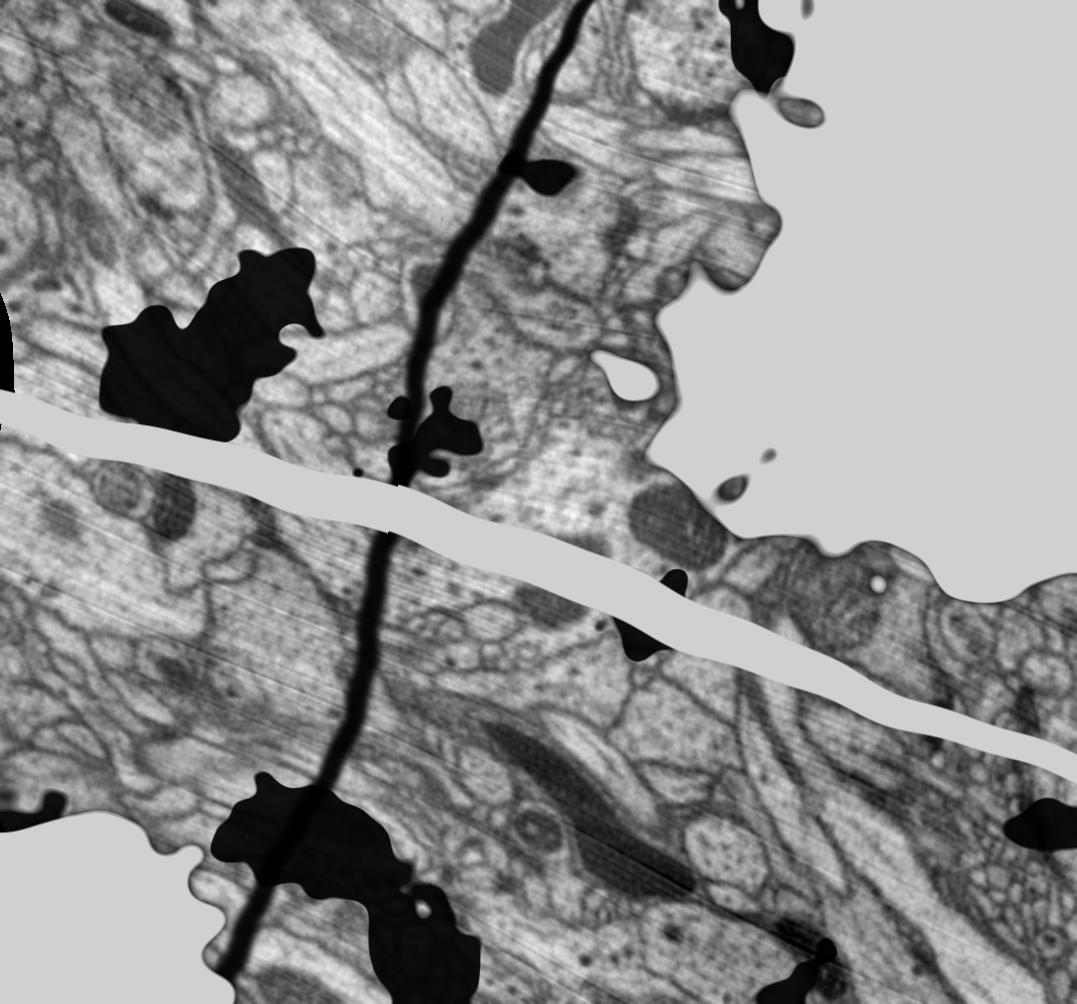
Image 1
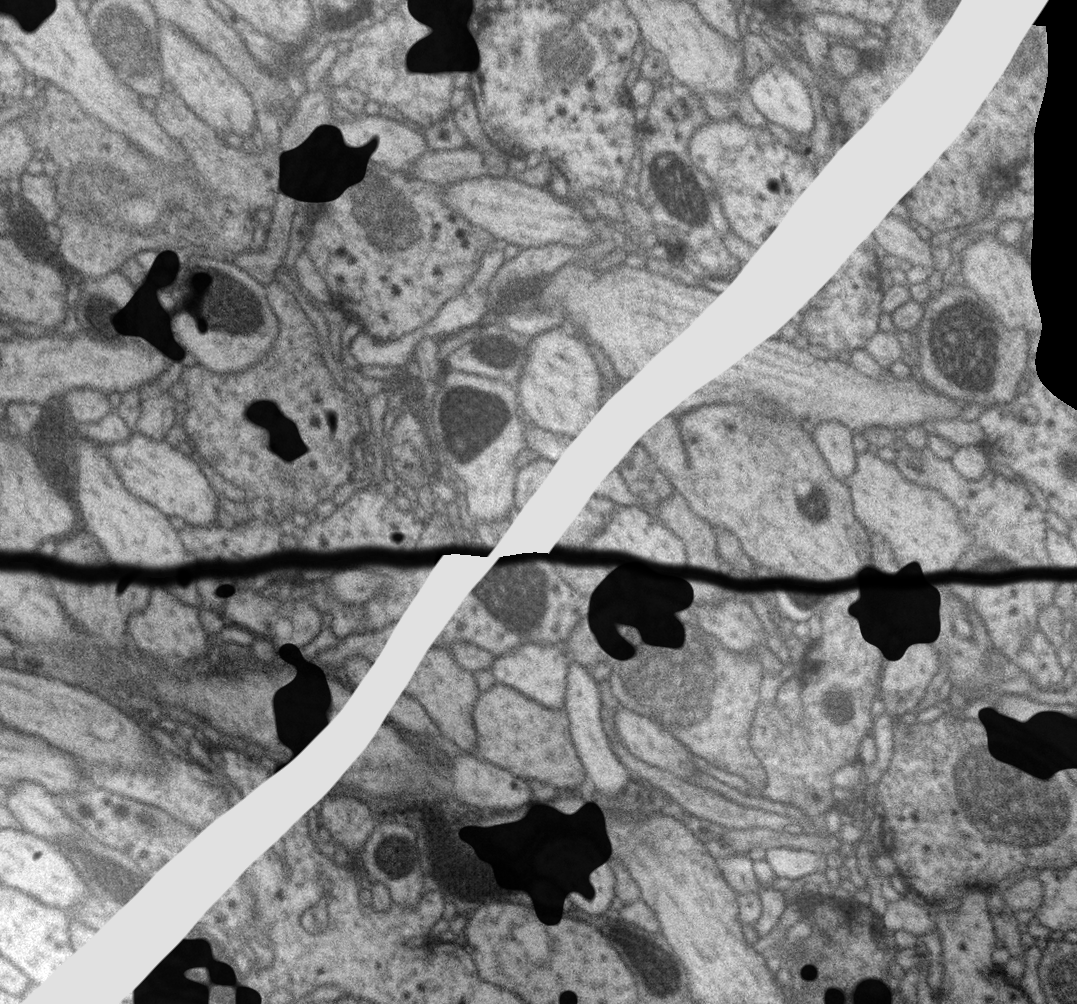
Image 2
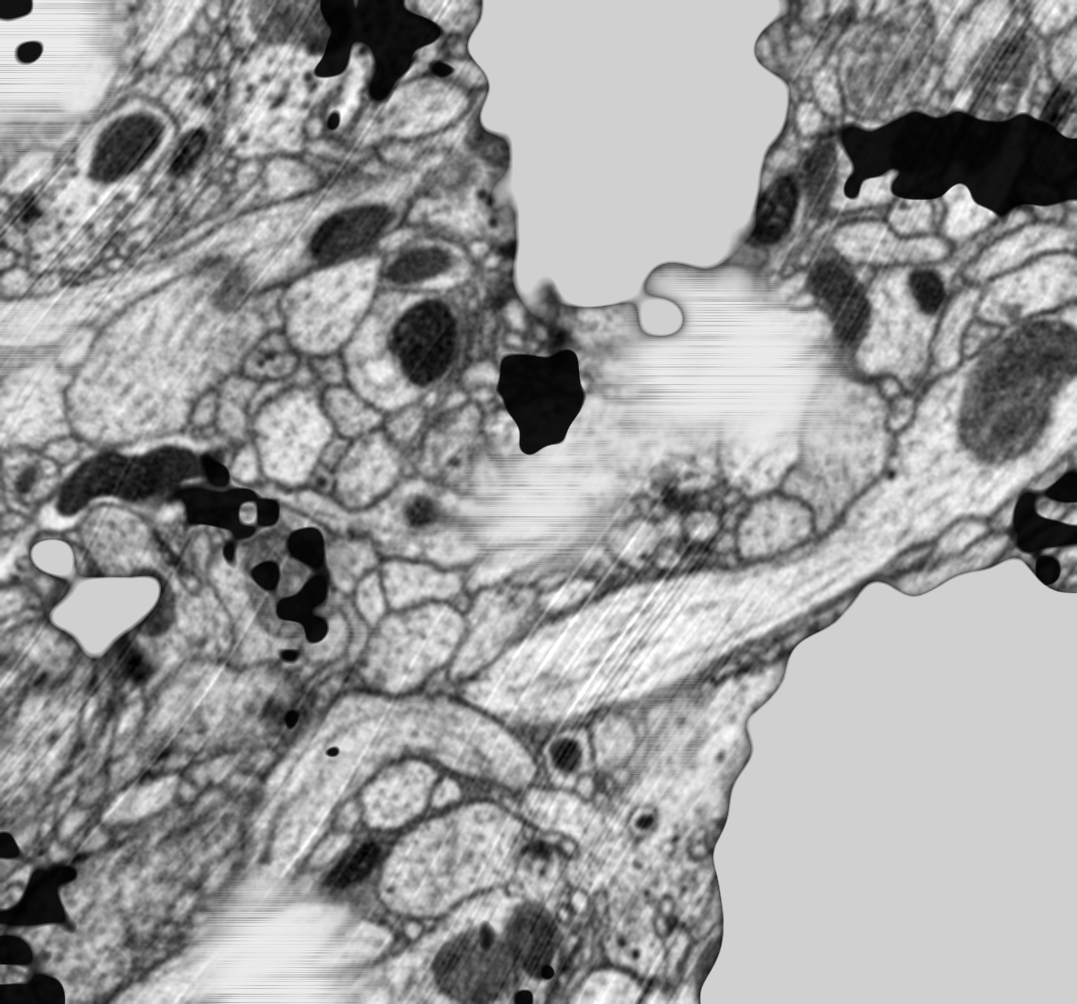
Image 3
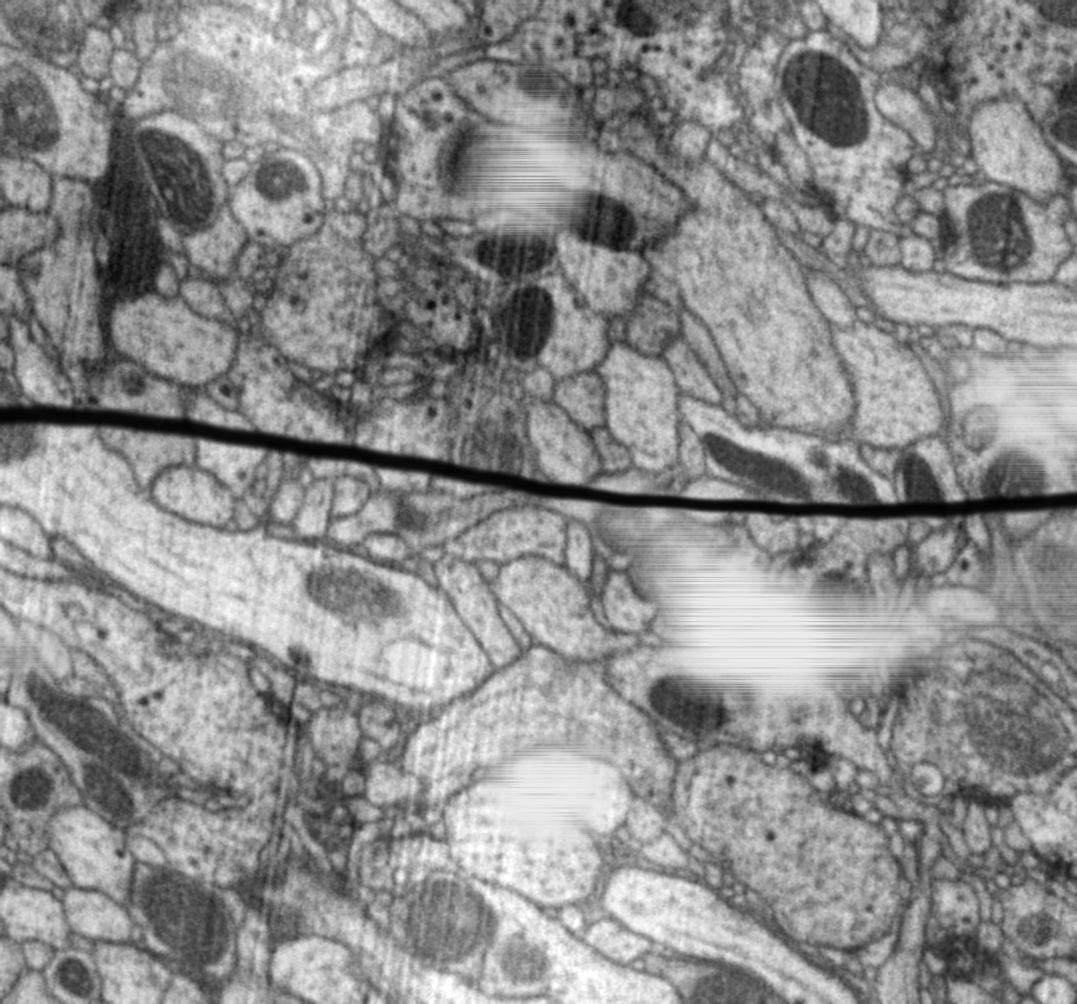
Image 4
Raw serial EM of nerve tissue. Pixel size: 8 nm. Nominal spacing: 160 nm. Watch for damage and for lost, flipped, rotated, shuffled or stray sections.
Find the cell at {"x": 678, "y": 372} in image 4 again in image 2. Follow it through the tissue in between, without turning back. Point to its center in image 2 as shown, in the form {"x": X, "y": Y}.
{"x": 702, "y": 556}

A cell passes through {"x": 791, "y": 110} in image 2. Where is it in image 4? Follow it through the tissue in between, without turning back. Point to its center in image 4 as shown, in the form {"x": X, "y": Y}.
{"x": 847, "y": 3}

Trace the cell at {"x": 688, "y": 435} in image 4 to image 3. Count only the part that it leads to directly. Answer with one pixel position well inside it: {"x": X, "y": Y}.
{"x": 245, "y": 469}

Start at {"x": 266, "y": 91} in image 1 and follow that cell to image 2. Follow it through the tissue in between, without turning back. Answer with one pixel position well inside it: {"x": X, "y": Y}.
{"x": 11, "y": 150}

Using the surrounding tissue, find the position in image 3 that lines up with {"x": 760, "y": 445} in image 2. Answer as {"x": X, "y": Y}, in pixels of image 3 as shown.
{"x": 143, "y": 353}

